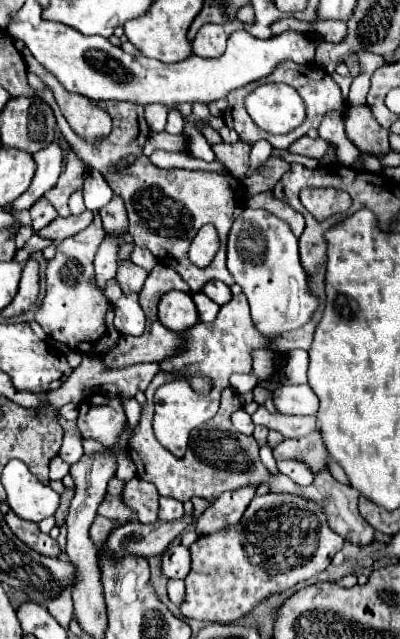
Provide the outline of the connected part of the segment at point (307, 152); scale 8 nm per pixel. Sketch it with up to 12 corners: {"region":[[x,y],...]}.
{"region":[[323,138],[301,140],[289,150],[297,150],[299,155],[321,160],[329,150],[329,142]]}

